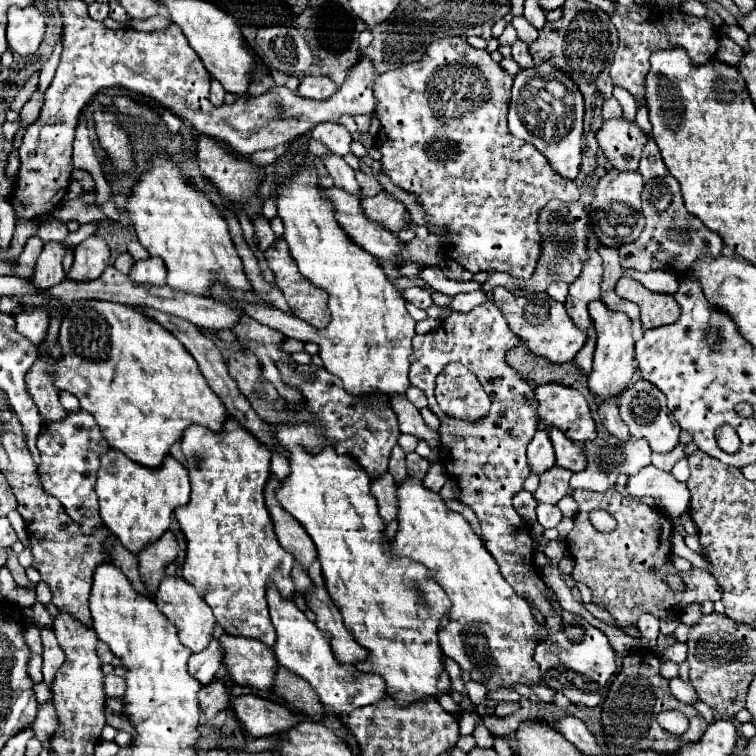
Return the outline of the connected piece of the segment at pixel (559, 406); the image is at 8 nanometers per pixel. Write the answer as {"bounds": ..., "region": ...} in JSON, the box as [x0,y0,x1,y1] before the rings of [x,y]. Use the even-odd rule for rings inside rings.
{"bounds":[535,385,597,443],"region":[[[539,385],[535,387],[535,399],[539,403],[539,427],[555,427],[575,443],[587,443],[597,437],[589,405],[577,389],[565,385]]]}

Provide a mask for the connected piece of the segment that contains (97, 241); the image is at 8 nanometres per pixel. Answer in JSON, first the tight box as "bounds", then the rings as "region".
{"bounds":[67,237,109,281],"region":[[[89,237],[75,247],[75,261],[67,273],[71,281],[93,281],[109,267],[109,247],[101,237]]]}

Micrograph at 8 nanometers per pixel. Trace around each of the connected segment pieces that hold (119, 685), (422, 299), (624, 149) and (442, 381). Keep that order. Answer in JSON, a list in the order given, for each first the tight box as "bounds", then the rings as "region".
[{"bounds":[103,675,125,699],"region":[[[107,675],[105,677],[105,685],[103,685],[103,693],[107,699],[121,699],[121,691],[125,691],[125,681],[123,677],[115,677],[115,675]]]},{"bounds":[401,287,433,309],"region":[[[409,287],[409,289],[405,289],[405,291],[401,293],[401,297],[403,297],[407,303],[413,303],[413,305],[419,307],[419,309],[427,309],[427,307],[433,305],[431,293],[429,293],[427,289],[423,289],[423,287]]]},{"bounds":[595,117,647,171],"region":[[[621,117],[609,119],[595,137],[603,155],[615,169],[637,171],[643,145],[647,143],[647,135],[643,135],[637,123],[629,123]]]},{"bounds":[435,363,491,423],"region":[[[449,363],[439,373],[435,397],[447,415],[469,423],[487,417],[491,407],[491,401],[487,399],[487,393],[475,373],[459,363]]]}]

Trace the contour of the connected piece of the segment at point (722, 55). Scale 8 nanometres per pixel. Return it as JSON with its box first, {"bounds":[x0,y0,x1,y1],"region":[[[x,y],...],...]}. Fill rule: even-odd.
{"bounds":[716,36,744,66],"region":[[[726,36],[719,38],[719,47],[716,57],[728,65],[735,66],[742,59],[744,52],[733,40]]]}

